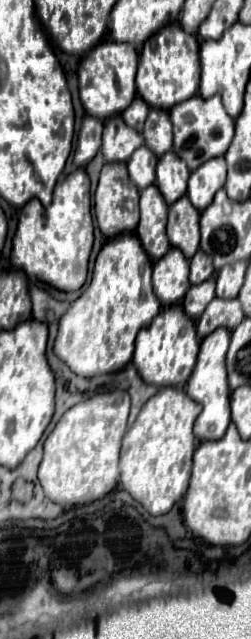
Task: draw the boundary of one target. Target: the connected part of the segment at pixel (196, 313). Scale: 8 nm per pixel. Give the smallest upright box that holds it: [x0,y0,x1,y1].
[183,278,215,318]

